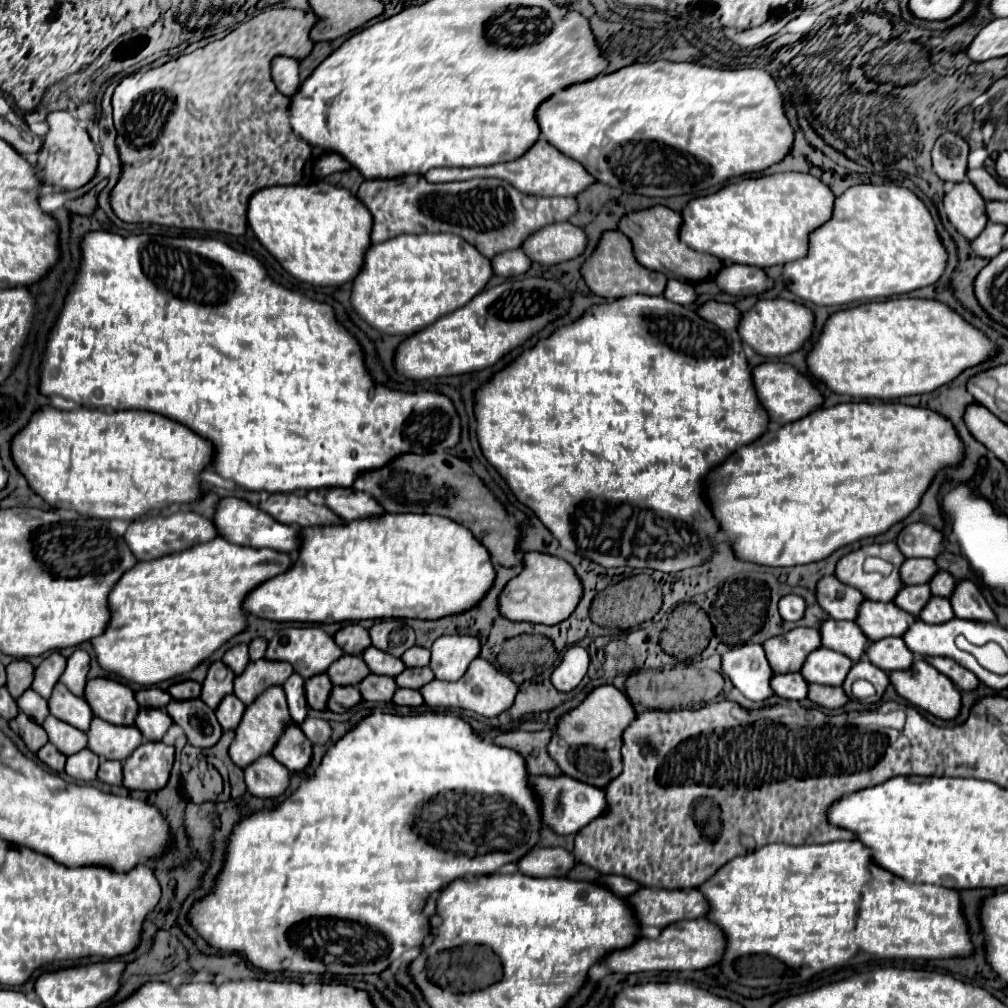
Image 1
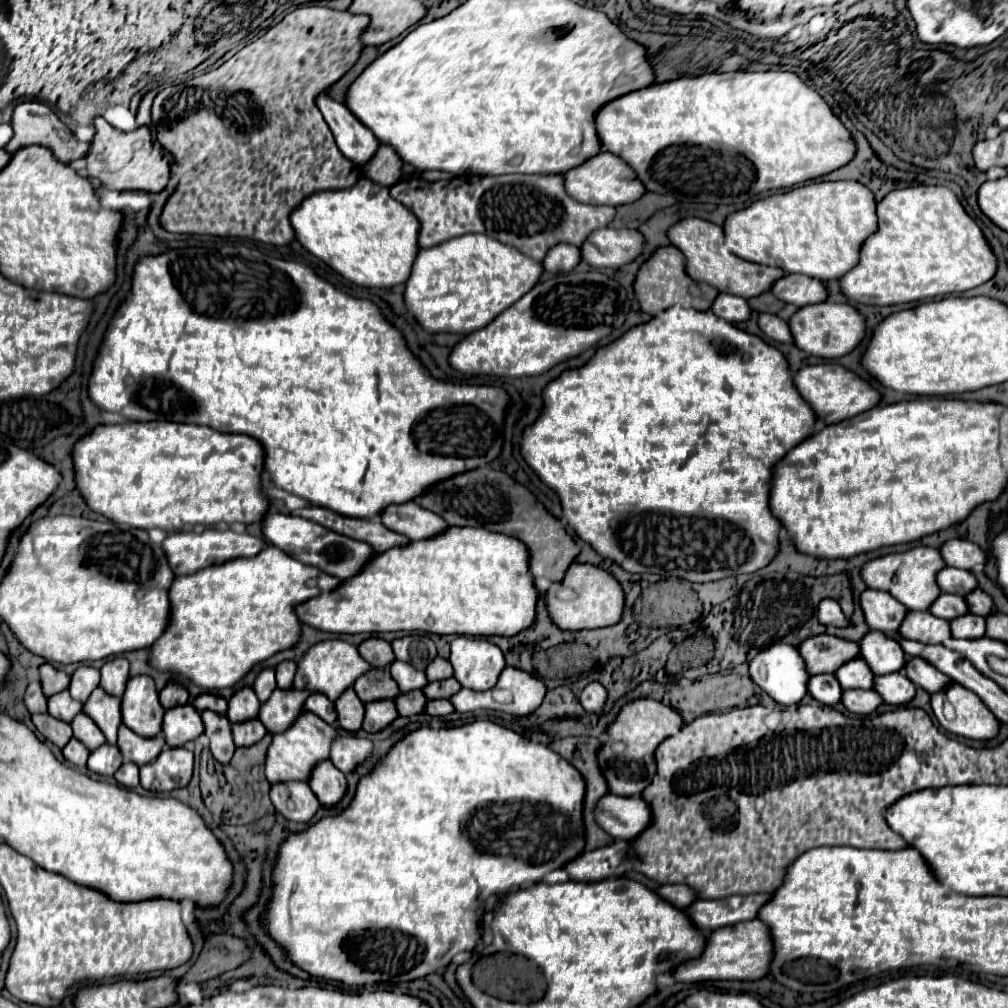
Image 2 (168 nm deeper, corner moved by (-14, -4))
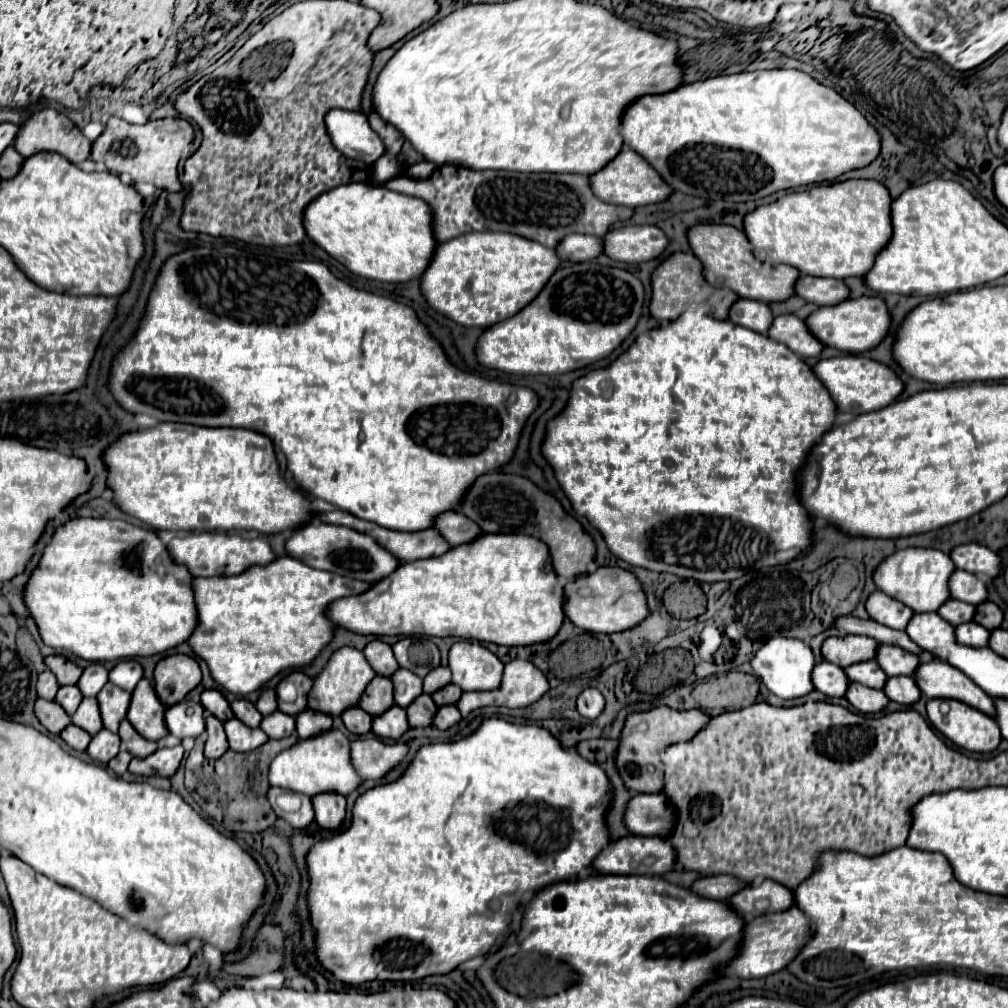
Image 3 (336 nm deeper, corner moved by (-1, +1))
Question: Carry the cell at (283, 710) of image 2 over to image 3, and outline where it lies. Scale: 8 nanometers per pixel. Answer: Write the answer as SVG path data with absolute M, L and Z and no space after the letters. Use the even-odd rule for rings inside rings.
M275 710L275 712L267 714L267 716L263 716L259 726L269 738L285 738L285 736L291 736L295 732L293 730L295 718L281 712L281 710Z

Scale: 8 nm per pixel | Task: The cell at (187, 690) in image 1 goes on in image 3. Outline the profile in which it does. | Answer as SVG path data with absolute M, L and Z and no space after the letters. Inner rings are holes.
M205 690L205 692L201 694L201 704L203 704L203 708L205 708L207 712L211 712L215 718L219 718L219 720L223 720L223 722L233 716L233 712L229 710L229 702L227 702L225 696L223 696L221 692L217 692L217 690Z

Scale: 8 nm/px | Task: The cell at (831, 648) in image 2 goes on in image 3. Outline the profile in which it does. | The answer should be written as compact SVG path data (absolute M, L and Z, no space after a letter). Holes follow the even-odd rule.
M831 636L821 644L821 656L823 660L845 668L853 662L871 660L875 646L879 646L879 642L867 636Z

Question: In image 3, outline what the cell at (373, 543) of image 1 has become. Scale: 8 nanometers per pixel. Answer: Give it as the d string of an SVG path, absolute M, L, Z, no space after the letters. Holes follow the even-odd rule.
M481 534L441 556L399 566L369 590L331 602L325 616L355 634L453 636L527 646L553 638L563 622L563 586L549 566L547 546L521 534Z

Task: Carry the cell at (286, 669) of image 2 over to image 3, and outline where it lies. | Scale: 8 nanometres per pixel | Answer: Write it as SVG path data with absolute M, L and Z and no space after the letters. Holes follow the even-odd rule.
M295 670L289 672L279 684L277 684L277 706L285 714L295 716L297 710L307 708L307 692L311 688L311 678L303 672Z

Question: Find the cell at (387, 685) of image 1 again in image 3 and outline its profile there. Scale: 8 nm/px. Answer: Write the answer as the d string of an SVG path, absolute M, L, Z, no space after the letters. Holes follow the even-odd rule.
M429 694L417 696L417 698L407 706L409 726L431 726L433 710L437 710L437 706L435 706L435 702L429 698Z

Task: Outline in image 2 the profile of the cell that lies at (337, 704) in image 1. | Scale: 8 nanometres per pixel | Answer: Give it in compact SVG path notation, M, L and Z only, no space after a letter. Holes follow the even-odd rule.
M374 701L366 705L366 717L364 717L364 731L378 733L392 725L392 721L398 717L398 709L394 707L394 701Z

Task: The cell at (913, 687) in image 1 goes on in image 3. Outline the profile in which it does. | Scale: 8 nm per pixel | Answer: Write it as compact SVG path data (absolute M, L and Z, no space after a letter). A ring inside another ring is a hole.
M933 698L927 700L927 716L931 720L931 724L945 736L949 738L953 744L969 750L969 752L991 752L997 748L999 740L1001 740L1001 732L997 722L983 714L977 708L971 708L959 700L953 698Z

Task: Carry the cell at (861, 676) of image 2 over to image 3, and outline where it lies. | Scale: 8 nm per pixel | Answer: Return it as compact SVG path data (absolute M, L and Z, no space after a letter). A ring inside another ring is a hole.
M867 660L867 662L857 662L853 666L847 666L843 670L847 674L847 678L851 682L859 682L863 686L869 686L869 688L877 688L881 690L881 686L885 684L885 674L883 670L877 666L877 662L873 660Z

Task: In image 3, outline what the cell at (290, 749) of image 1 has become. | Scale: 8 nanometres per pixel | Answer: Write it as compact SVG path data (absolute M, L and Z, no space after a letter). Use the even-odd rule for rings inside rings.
M321 792L311 798L315 822L323 828L339 828L345 816L345 798L337 792Z

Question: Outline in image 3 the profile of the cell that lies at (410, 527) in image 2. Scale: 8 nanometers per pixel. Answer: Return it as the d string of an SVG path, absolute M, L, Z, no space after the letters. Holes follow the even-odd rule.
M451 510L441 512L433 520L433 528L451 546L457 546L457 542L469 542L469 538L473 538L473 534L481 534L479 526L473 526L473 522L469 522L469 518L461 518L457 512L451 512Z

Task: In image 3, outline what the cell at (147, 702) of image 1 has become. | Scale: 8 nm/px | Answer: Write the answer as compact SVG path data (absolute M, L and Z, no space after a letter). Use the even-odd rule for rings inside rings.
M173 654L157 662L153 676L157 698L165 706L173 706L201 682L201 668L191 656Z

